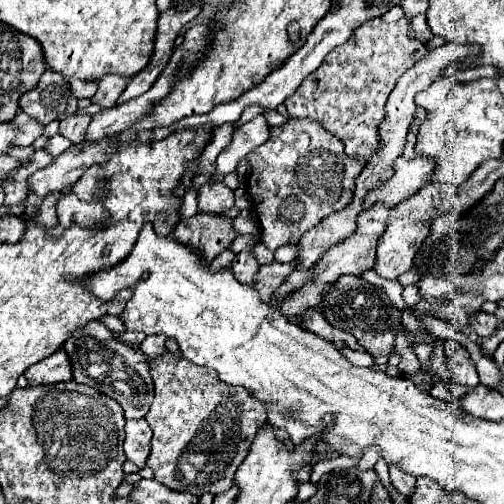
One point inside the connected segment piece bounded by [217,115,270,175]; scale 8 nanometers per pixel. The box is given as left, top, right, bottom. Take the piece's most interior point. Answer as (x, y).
(255, 132)

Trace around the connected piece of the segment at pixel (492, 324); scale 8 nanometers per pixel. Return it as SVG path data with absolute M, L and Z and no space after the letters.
M477 311L477 313L469 319L469 325L473 325L473 329L475 329L475 333L477 333L479 337L489 337L489 335L493 335L493 333L497 331L499 319L497 319L495 315L491 315L491 313Z

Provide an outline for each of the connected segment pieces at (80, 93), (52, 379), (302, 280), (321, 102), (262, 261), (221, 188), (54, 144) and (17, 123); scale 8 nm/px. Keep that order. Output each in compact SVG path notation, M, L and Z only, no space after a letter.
M67 79L69 83L69 89L71 89L71 95L75 95L77 99L91 99L97 91L97 83L85 83L81 79Z
M61 349L53 353L49 359L43 359L41 363L29 367L29 371L25 371L25 377L29 385L53 385L69 381L73 377L73 371L67 353Z
M305 269L305 271L291 271L287 277L285 277L285 281L283 281L283 285L279 285L277 287L277 291L273 293L273 297L269 299L269 305L275 305L275 295L279 293L289 293L289 291L293 291L293 289L299 289L299 287L303 287L305 283L311 283L313 281L313 271L311 269Z
M379 17L363 23L357 27L343 45L335 47L321 63L317 71L313 71L305 83L287 99L287 111L291 117L309 117L317 123L323 125L329 133L337 135L343 145L345 153L349 157L361 157L365 161L371 159L371 155L377 149L377 139L379 139L379 125L381 119L385 117L385 103L387 97L391 95L393 87L397 85L399 77L413 67L421 57L427 55L425 45L419 45L419 41L409 37L409 23L385 23Z
M257 243L255 249L253 249L253 253L255 253L255 259L259 261L259 265L267 265L267 263L273 261L273 251L267 249L263 243Z
M205 183L199 189L199 211L207 215L221 215L235 205L233 191L223 183Z
M55 135L55 137L51 137L49 141L47 141L47 145L43 147L51 157L57 157L57 155L61 155L63 151L67 151L71 147L71 143L69 143L69 139L65 139L65 137L61 137L61 135Z
M23 111L11 121L13 127L17 129L17 137L15 137L15 145L31 145L37 137L41 137L41 131L43 131L43 125L37 123L33 117L25 115Z

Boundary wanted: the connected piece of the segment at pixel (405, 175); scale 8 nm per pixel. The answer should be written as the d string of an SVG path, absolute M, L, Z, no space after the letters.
M399 157L393 165L393 175L383 181L379 187L369 191L363 199L363 209L373 207L375 203L383 203L385 207L395 207L401 199L411 197L429 181L429 171L433 171L433 163L429 159L403 159Z

